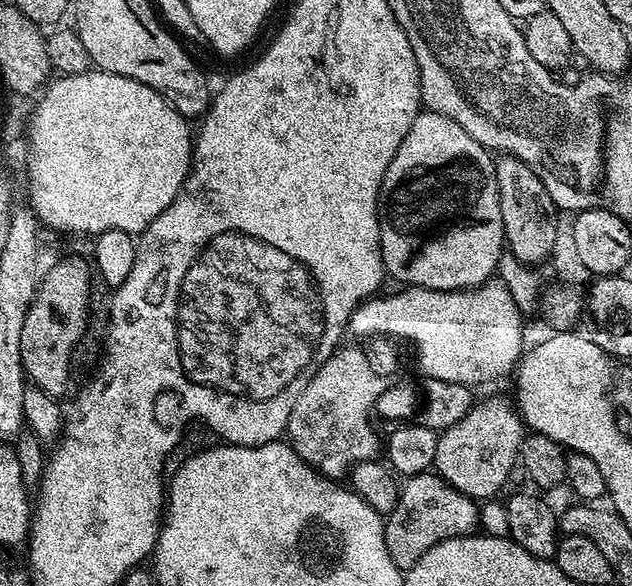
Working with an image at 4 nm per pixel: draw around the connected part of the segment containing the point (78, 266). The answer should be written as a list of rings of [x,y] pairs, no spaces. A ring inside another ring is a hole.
[[[67,256],[59,260],[51,269],[42,273],[35,292],[35,300],[25,315],[25,324],[21,331],[21,362],[26,372],[26,379],[54,398],[61,397],[67,388],[67,379],[71,376],[71,351],[79,344],[83,331],[87,328],[87,311],[91,308],[92,269],[79,256]]]

